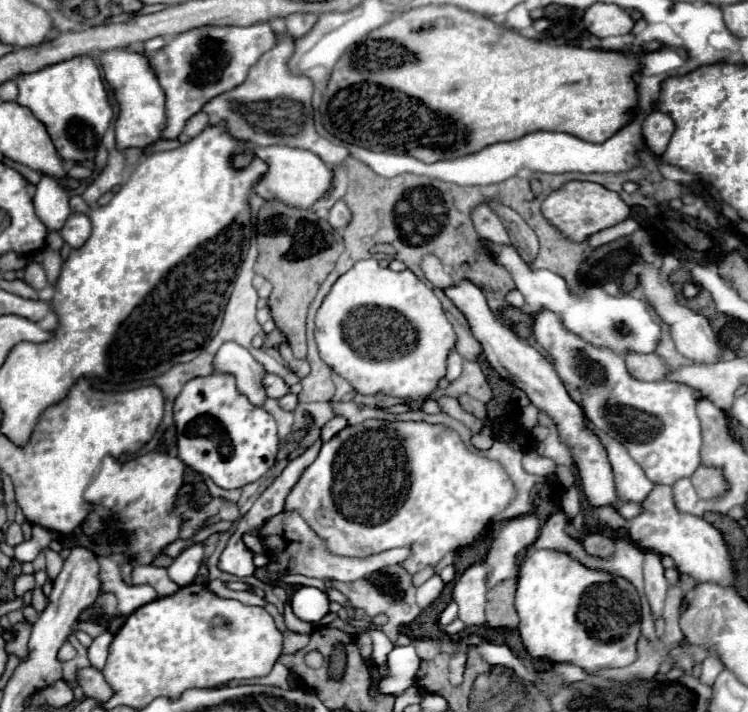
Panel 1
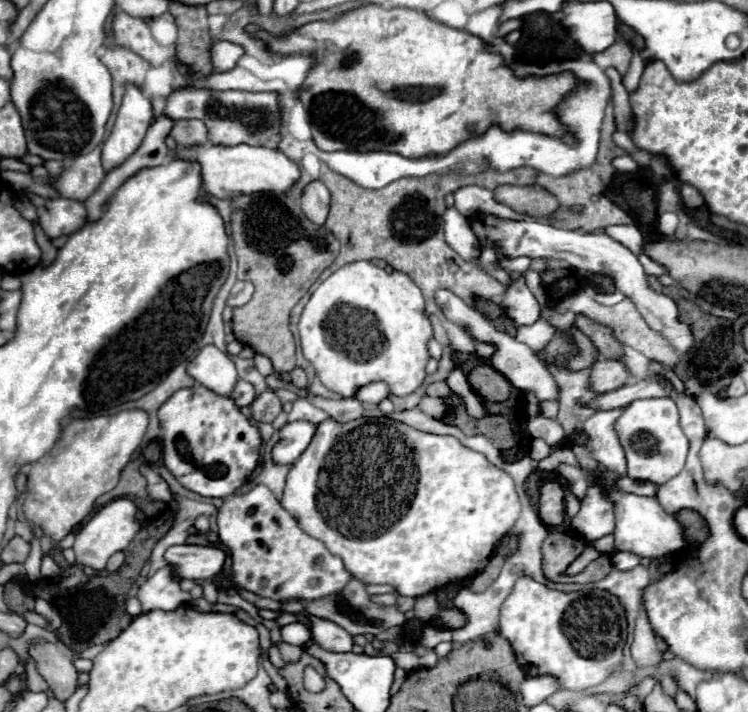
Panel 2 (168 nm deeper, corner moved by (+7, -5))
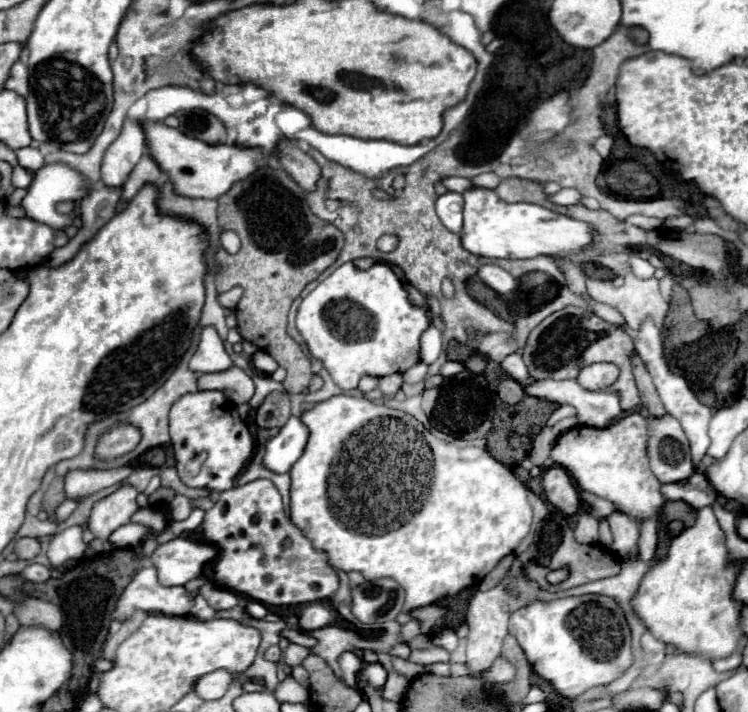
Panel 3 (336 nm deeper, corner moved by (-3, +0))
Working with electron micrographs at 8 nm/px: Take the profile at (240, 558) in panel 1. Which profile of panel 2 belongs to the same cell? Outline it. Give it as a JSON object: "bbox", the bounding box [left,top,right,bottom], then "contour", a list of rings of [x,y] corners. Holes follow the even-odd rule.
{"bbox":[166,545,226,579],"contour":[[[176,545],[166,551],[166,561],[180,569],[180,579],[212,579],[224,569],[226,551],[212,545]]]}

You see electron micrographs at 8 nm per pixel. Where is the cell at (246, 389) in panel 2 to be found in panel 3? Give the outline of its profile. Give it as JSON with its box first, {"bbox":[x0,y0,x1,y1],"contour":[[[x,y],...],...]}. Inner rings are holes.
{"bbox":[198,366,254,404],"contour":[[[232,366],[224,372],[200,374],[198,390],[220,390],[232,404],[244,404],[254,394],[254,382],[246,372]]]}

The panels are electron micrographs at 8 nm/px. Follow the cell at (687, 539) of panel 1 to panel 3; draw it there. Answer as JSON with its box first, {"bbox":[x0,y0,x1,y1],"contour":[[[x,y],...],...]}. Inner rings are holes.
{"bbox":[550,414,664,522],"contour":[[[628,414],[608,428],[570,428],[556,440],[550,458],[556,466],[562,466],[576,480],[580,490],[614,502],[624,514],[640,522],[648,516],[660,514],[660,508],[664,504],[660,482],[648,466],[646,438],[646,418],[640,414]],[[600,446],[614,446],[614,450],[602,450]]]}

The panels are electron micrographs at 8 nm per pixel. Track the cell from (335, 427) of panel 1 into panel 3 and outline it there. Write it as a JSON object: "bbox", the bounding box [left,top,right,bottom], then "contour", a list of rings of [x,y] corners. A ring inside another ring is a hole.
{"bbox":[262,416,308,474],"contour":[[[292,416],[280,428],[280,432],[272,440],[268,440],[264,460],[262,460],[264,468],[268,468],[276,474],[288,472],[292,468],[292,464],[298,460],[298,456],[302,456],[306,440],[308,440],[306,426],[302,424],[300,418]]]}

